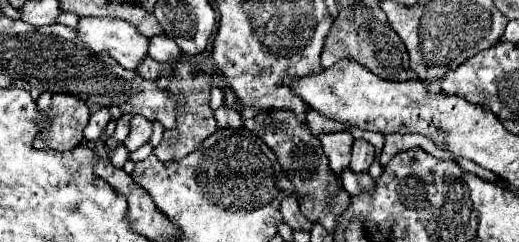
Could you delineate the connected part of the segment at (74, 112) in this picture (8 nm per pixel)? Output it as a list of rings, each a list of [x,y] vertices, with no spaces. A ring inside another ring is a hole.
[[[41,92],[37,98],[37,110],[45,116],[45,120],[39,124],[41,132],[37,132],[33,140],[34,148],[65,152],[81,144],[83,130],[91,116],[87,104],[81,98],[71,94]]]

